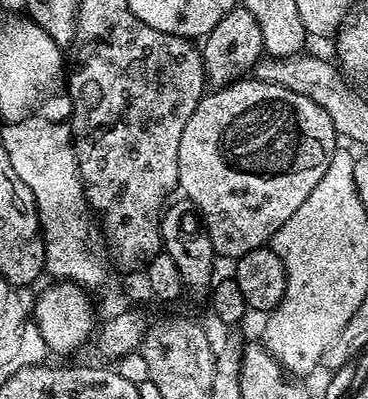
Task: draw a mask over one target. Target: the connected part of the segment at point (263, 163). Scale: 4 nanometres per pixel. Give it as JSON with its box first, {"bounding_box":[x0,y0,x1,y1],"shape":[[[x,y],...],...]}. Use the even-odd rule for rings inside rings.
{"bounding_box":[178,79,336,259],"shape":[[[239,79],[233,85],[224,85],[210,92],[200,99],[196,111],[192,111],[192,119],[188,119],[188,124],[184,126],[184,135],[180,135],[178,189],[181,192],[186,192],[183,193],[185,200],[191,201],[195,209],[198,210],[208,239],[212,239],[215,254],[219,258],[237,259],[248,255],[248,251],[263,248],[273,239],[276,231],[280,231],[280,227],[284,227],[284,223],[288,223],[288,219],[292,219],[292,215],[296,215],[300,203],[304,203],[304,199],[308,199],[308,195],[312,193],[312,187],[316,187],[316,183],[320,183],[320,179],[324,177],[324,171],[328,171],[328,163],[336,148],[336,134],[332,127],[332,119],[328,119],[328,115],[324,115],[323,109],[316,107],[316,103],[312,103],[312,99],[304,99],[304,95],[300,95],[296,91],[288,91],[279,85],[253,79]]]}

